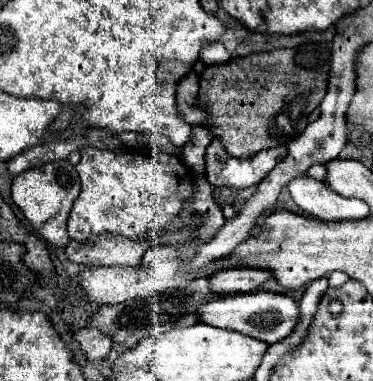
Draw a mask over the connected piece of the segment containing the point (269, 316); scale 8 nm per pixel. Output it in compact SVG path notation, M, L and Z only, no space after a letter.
M254 291L254 293L238 293L238 295L230 295L230 297L220 297L210 303L204 303L196 309L194 317L200 323L228 329L228 331L238 331L238 333L244 333L248 337L254 337L254 339L260 339L260 341L272 345L272 343L288 337L294 331L300 311L298 311L296 301L288 295L270 293L270 291Z

